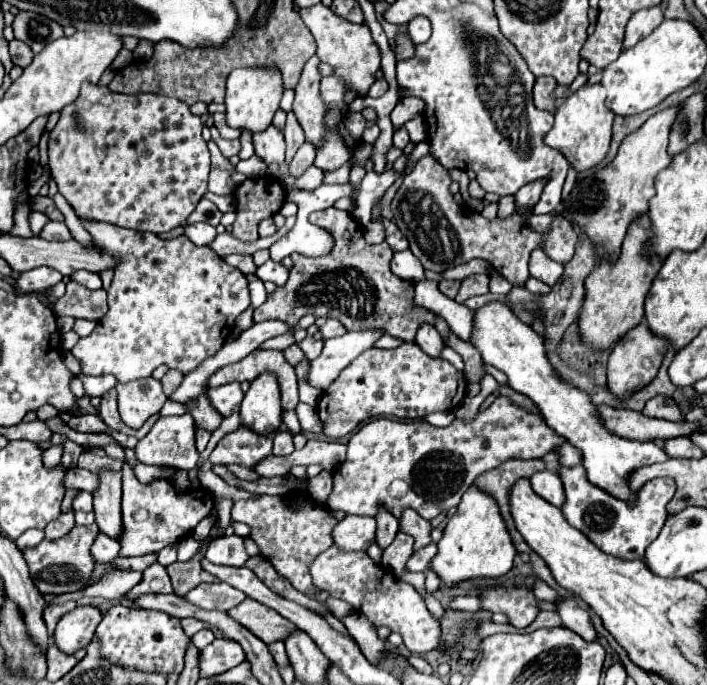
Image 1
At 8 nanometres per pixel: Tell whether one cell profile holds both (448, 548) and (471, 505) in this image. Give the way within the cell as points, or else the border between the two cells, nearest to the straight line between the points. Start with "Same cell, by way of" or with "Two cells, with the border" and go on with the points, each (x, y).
Same cell, by way of (458, 525)

